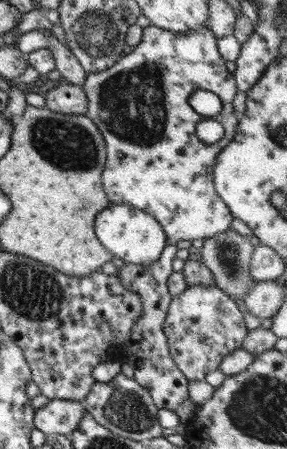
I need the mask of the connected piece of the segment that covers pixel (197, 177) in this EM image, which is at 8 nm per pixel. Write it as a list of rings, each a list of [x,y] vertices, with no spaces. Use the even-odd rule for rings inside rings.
[[[148,25],[142,29],[141,39],[131,52],[120,57],[112,66],[97,73],[87,73],[81,89],[87,107],[85,116],[90,118],[103,135],[105,163],[101,172],[102,188],[110,204],[123,204],[150,213],[162,227],[167,245],[180,240],[210,238],[224,232],[233,217],[213,189],[212,167],[215,156],[232,140],[239,116],[233,110],[233,98],[237,93],[234,77],[224,67],[219,55],[216,37],[207,26],[186,32],[170,32]],[[198,90],[213,92],[221,100],[221,109],[213,117],[203,117],[194,112],[187,101]],[[212,118],[224,128],[222,140],[204,144],[194,132],[197,122]]]

